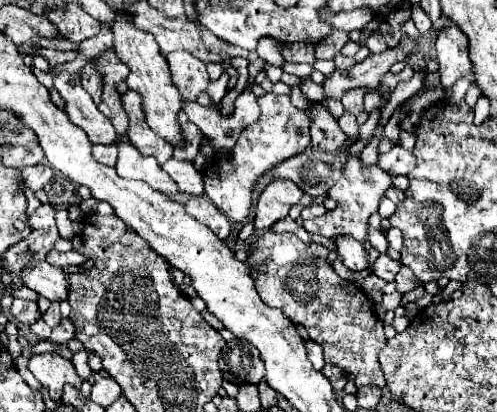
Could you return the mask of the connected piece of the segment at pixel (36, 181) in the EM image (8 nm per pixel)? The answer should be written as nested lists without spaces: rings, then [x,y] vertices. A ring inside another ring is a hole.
[[[32,165],[32,167],[24,167],[22,169],[22,179],[24,183],[32,189],[32,191],[40,191],[44,189],[44,185],[52,179],[52,169],[48,165]]]

